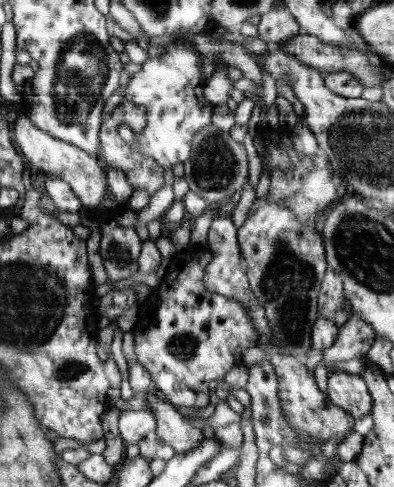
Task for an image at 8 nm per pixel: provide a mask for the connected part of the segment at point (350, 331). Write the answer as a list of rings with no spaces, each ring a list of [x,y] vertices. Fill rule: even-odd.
[[[353,311],[353,315],[339,328],[333,346],[323,350],[324,365],[329,372],[339,371],[334,361],[362,360],[374,343],[375,336],[374,328],[368,325],[357,311]]]

